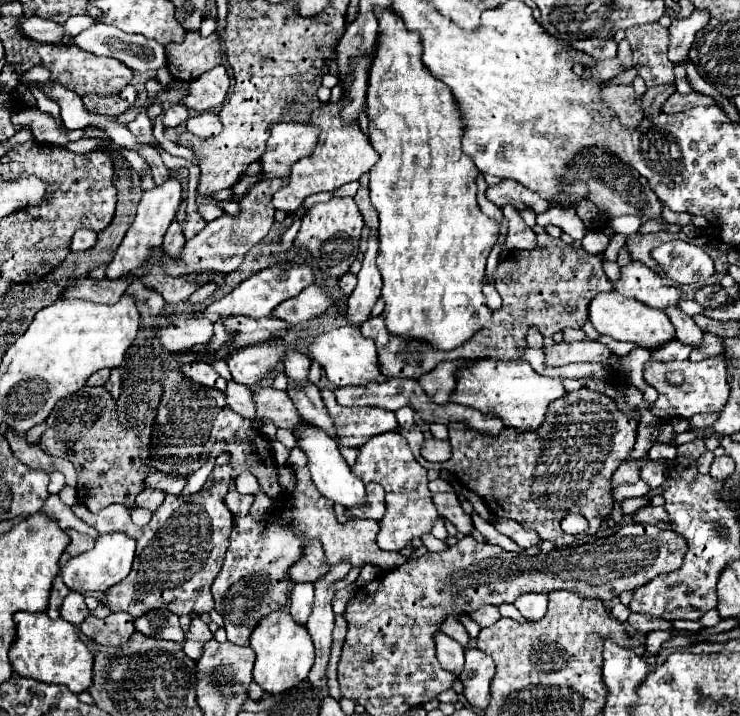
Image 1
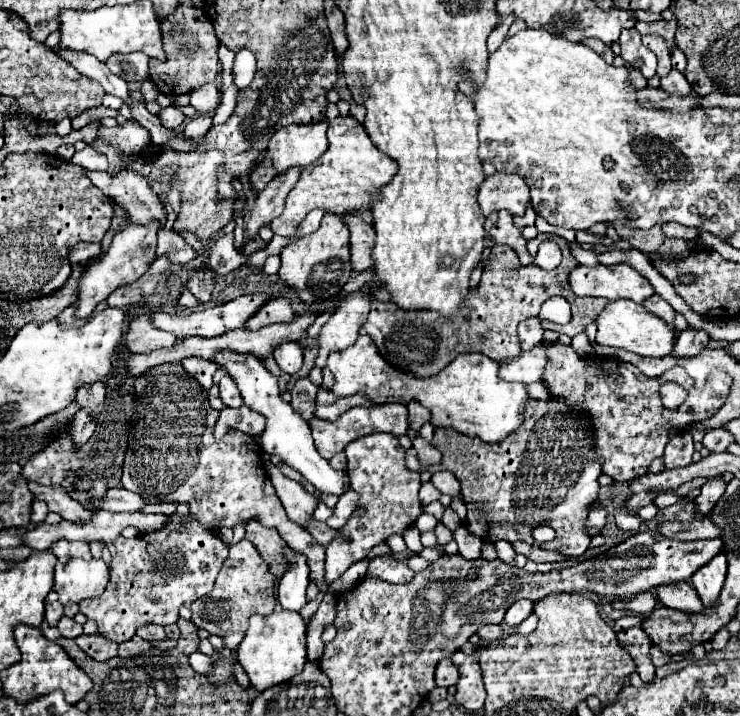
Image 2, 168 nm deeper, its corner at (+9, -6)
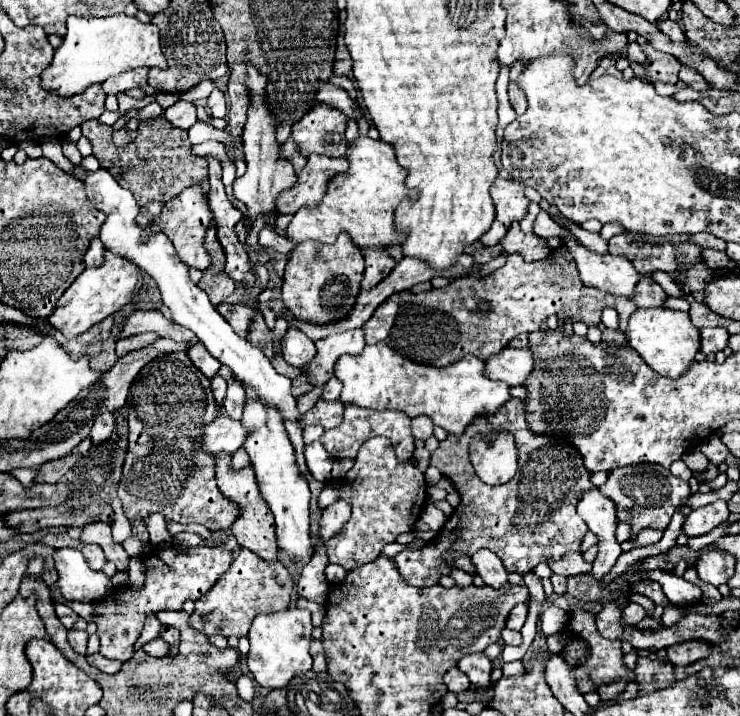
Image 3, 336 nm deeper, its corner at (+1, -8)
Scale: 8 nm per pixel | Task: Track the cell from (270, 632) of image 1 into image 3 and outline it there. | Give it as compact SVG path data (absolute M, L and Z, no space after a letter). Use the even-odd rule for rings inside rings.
M290 607L270 615L258 615L248 631L250 651L246 655L246 663L250 673L254 675L254 681L266 689L280 689L294 675L306 673L306 669L312 667L312 657L308 653L312 643L310 633L312 633L312 623L308 609Z

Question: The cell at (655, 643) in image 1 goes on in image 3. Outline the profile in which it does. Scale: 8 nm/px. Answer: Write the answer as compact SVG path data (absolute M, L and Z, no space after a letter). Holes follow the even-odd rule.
M638 657L634 673L636 673L634 681L638 683L640 695L648 695L648 693L654 693L658 689L666 689L676 681L674 667L670 663L652 661L648 657Z

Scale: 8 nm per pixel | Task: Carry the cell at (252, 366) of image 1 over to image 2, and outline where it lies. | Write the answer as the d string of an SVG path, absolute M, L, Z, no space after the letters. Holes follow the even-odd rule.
M228 373L220 379L220 397L228 407L240 407L242 405L242 395L240 395L234 379Z

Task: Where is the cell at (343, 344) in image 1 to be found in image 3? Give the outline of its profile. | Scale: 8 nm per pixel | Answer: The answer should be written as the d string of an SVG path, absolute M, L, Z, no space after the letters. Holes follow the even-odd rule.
M374 343L360 355L342 355L334 365L334 375L342 381L342 403L354 403L368 409L398 409L408 417L428 415L434 425L448 433L462 433L478 415L492 417L494 411L510 399L508 385L484 377L484 361L466 355L448 367L418 365L394 349Z

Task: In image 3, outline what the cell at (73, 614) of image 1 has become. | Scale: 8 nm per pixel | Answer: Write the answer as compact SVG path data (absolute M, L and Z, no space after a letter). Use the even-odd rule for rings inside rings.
M68 631L68 643L72 649L80 655L86 653L86 643L88 643L88 633L86 631Z

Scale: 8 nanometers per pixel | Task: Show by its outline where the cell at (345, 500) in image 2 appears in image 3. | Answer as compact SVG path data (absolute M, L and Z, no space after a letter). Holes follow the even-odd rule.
M342 499L336 501L334 505L330 505L322 511L318 537L328 541L330 537L334 537L334 533L338 533L338 529L342 529L342 525L348 519L350 519L350 505L346 505L346 501L342 501Z

